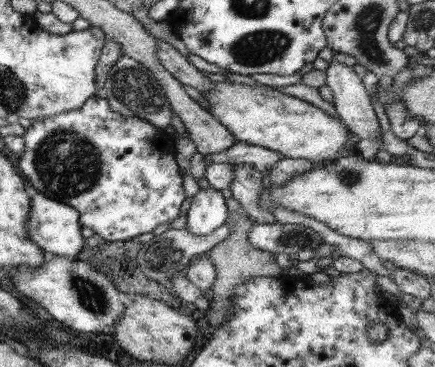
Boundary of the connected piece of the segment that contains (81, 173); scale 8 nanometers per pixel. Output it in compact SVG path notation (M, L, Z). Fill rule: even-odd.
M105 96L95 97L81 108L39 117L23 133L25 151L19 157L19 170L31 186L51 200L68 204L80 214L80 225L97 232L105 240L131 240L179 218L185 198L183 174L175 152L163 146L165 134L158 126L137 116L125 116L109 105Z

